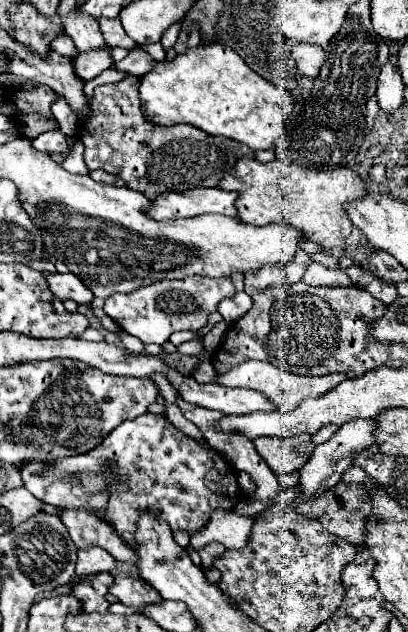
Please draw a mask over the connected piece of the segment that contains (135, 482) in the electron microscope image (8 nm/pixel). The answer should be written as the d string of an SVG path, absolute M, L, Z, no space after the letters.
M145 413L137 419L121 423L107 439L95 447L89 453L65 457L49 463L49 469L43 471L41 461L27 461L21 467L21 475L25 481L25 487L41 501L55 505L55 507L69 507L69 509L85 509L89 513L97 513L107 523L115 527L115 531L125 539L129 545L135 543L135 519L141 511L151 511L157 519L163 519L169 523L171 531L185 529L191 535L201 531L207 521L211 519L211 513L217 509L231 511L235 503L239 501L239 485L237 475L231 469L231 465L213 449L203 449L195 439L185 437L179 429L175 429L165 415L153 415Z

